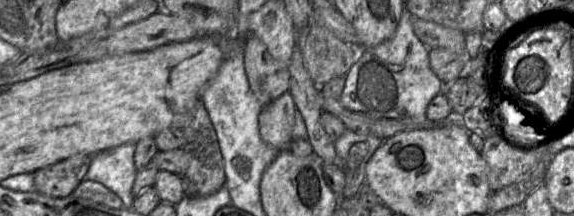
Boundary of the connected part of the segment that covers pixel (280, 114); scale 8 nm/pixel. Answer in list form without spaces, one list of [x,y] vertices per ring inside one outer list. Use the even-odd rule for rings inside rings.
[[[289,92],[264,106],[259,119],[259,135],[264,143],[280,151],[288,150],[293,140],[295,104]]]

